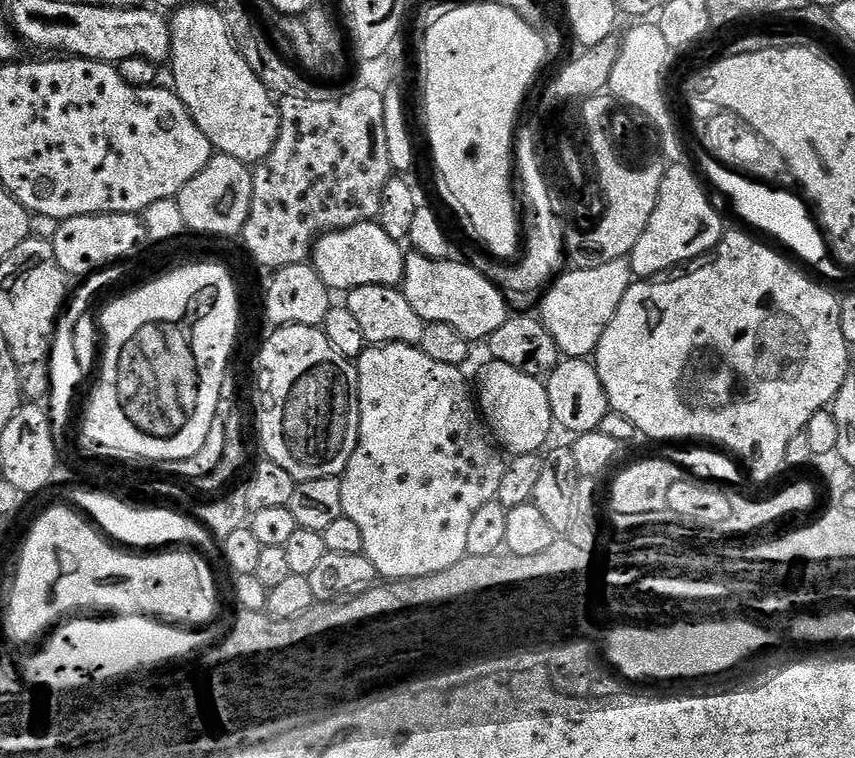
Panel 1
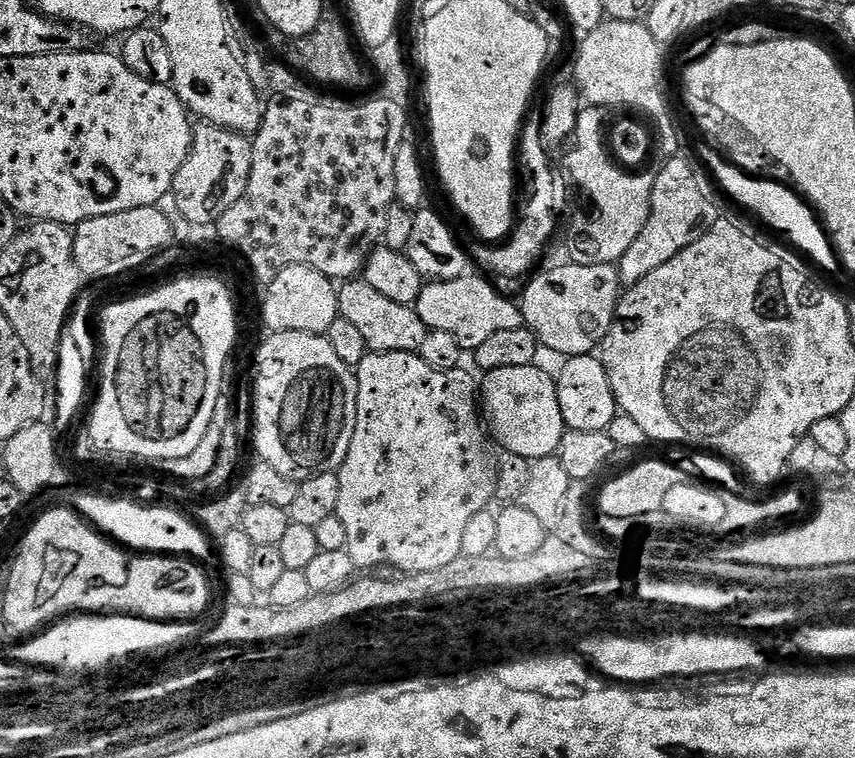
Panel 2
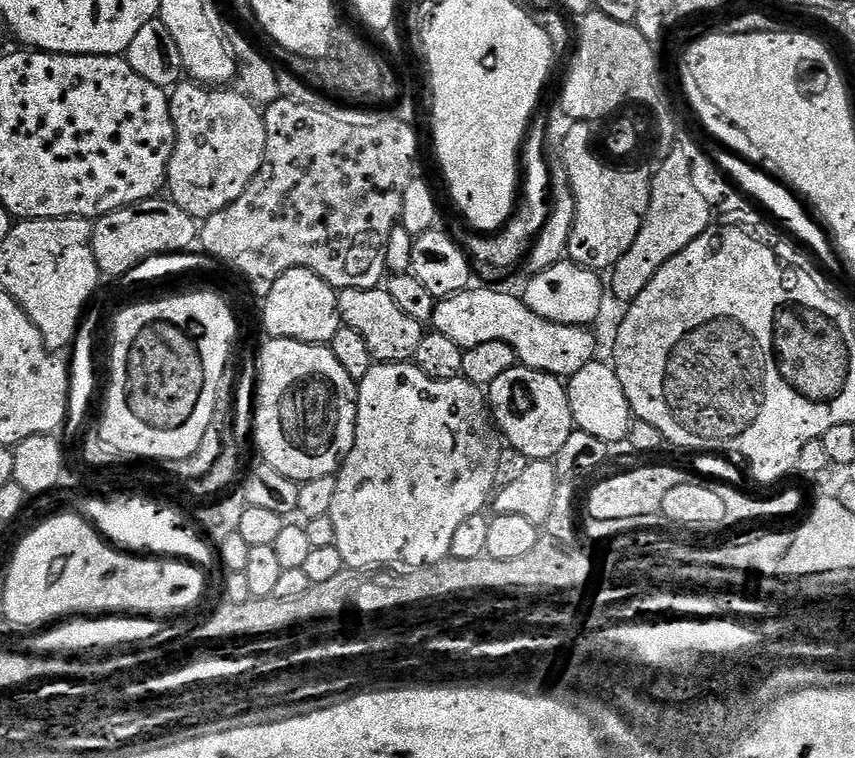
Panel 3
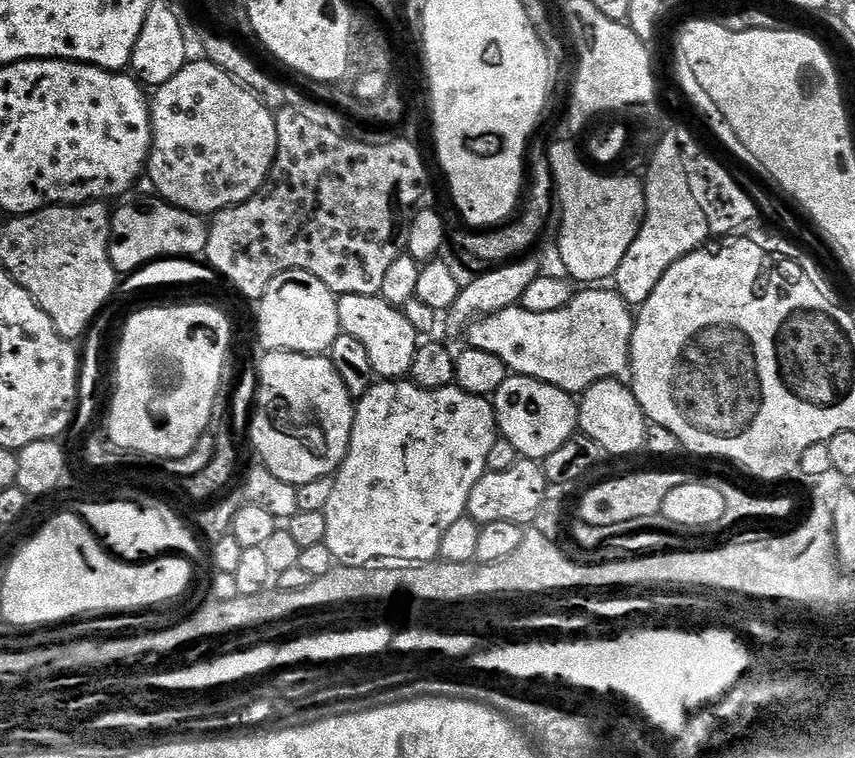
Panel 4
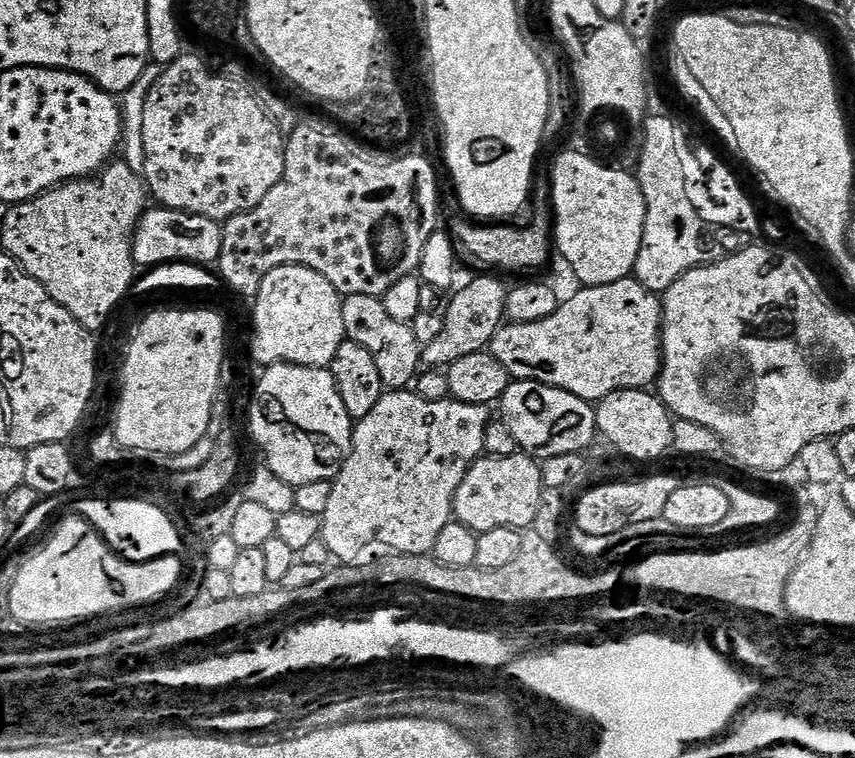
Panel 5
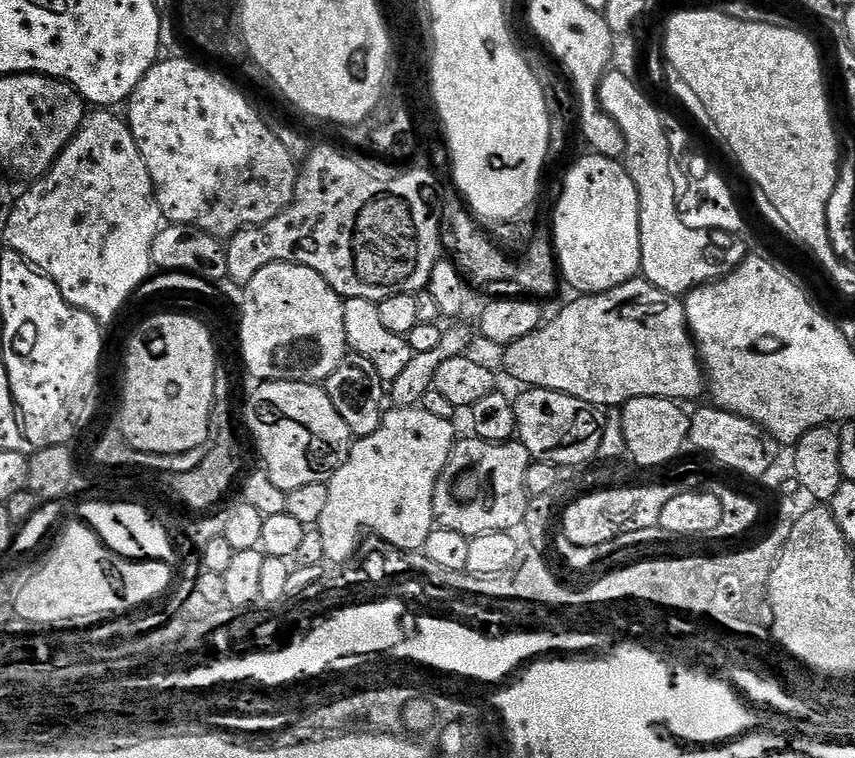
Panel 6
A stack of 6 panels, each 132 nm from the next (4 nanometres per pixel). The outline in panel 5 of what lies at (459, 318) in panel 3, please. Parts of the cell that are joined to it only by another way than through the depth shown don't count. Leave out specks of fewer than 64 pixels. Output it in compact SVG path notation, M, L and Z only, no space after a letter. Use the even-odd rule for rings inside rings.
M634 278L579 290L569 300L565 299L550 318L542 318L542 322L505 323L492 339L492 356L506 366L512 380L549 384L589 402L599 402L618 390L647 389L655 385L660 374L661 297L645 290Z

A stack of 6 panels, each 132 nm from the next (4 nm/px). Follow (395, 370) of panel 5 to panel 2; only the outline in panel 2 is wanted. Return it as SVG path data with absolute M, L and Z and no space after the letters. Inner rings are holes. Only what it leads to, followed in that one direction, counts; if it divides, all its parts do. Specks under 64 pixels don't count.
M363 278L345 280L339 285L336 297L340 315L362 333L369 352L415 352L419 353L426 334L430 331L418 318L415 307L402 302L393 302L379 290L374 290Z

